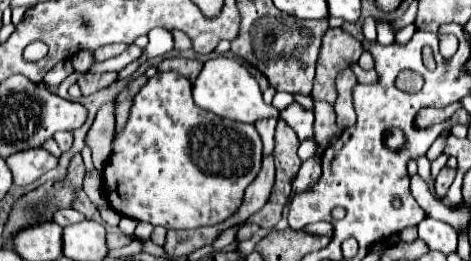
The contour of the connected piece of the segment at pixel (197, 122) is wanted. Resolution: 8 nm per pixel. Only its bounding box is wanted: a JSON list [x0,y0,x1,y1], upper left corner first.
[104,72,262,230]

